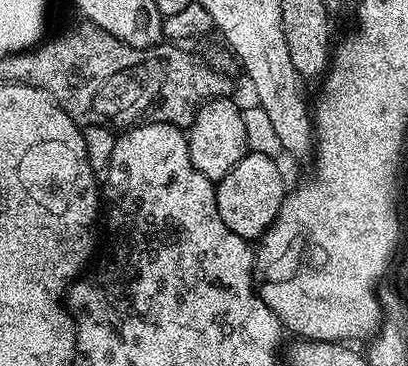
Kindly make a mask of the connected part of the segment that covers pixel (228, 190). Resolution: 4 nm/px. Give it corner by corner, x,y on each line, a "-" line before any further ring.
247,152
245,157
216,182
216,207
220,211
220,219
228,223
228,231
236,231
248,242
257,242
270,229
270,225
278,217
280,207
288,192
288,184
282,178
279,162
268,155

